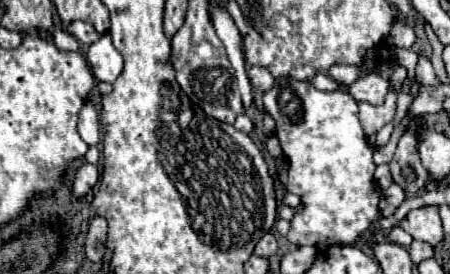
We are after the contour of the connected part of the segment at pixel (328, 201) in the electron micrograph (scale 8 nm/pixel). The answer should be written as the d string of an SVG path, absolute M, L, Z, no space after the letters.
M277 78L275 86L263 94L265 110L273 116L277 124L277 138L289 160L287 174L287 192L293 192L301 198L303 210L295 212L291 220L291 230L287 240L295 246L317 246L327 248L335 244L353 244L379 216L381 190L373 178L373 146L367 142L363 126L357 118L357 102L343 90L321 92L309 82L299 82L293 78Z

